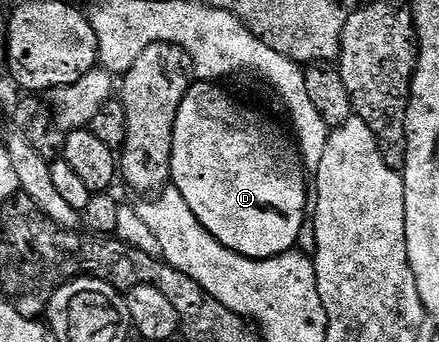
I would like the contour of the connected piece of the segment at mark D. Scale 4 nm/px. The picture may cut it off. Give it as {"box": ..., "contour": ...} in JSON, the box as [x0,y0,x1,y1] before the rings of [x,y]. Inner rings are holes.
{"box":[170,80,308,260],"contour":[[[198,80],[191,83],[176,114],[170,171],[172,185],[184,196],[200,225],[228,250],[258,260],[282,255],[298,244],[298,235],[308,224],[308,173],[295,141],[291,137],[290,140],[256,109],[233,100],[222,86],[209,80]]]}

